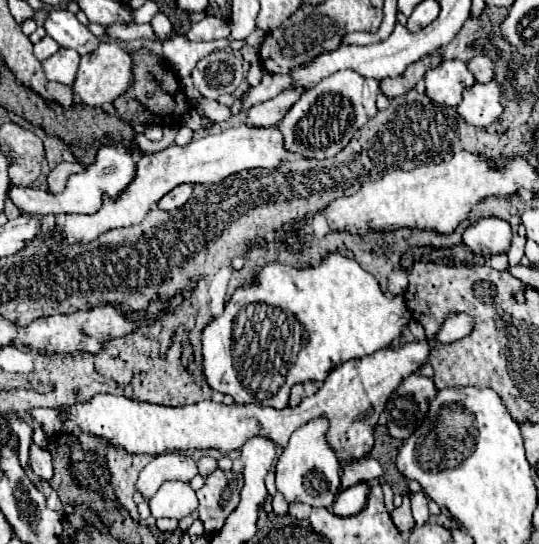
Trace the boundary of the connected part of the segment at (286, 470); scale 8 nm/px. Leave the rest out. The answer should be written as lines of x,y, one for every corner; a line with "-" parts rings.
318,418
314,422
308,422
306,426
298,428
288,446
284,448
282,456
276,464
276,488
286,498
288,504
292,502
304,502
308,506
322,506
330,508
336,500
336,494
340,492
340,462
334,454
334,450
328,446
324,434
326,434
326,418

